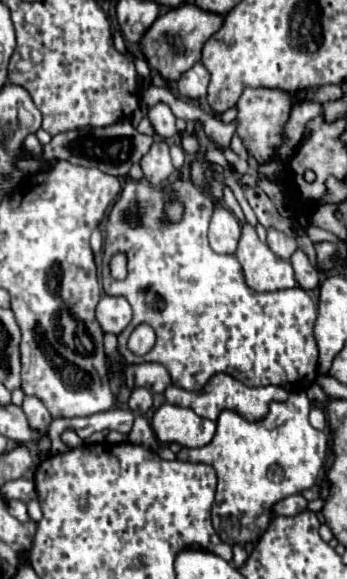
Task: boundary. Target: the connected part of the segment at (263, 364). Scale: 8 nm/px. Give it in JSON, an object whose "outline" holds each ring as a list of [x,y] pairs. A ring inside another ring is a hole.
{"outline":[[[129,179],[117,199],[117,203],[113,205],[111,213],[109,213],[109,219],[107,219],[107,227],[105,227],[105,251],[103,251],[103,289],[107,295],[121,295],[129,301],[129,305],[133,307],[133,319],[129,323],[129,327],[125,327],[125,331],[121,331],[119,335],[119,353],[123,357],[125,363],[145,363],[145,361],[155,361],[155,363],[161,363],[169,369],[171,377],[173,377],[173,385],[181,387],[181,389],[187,389],[187,391],[201,391],[201,387],[205,387],[205,383],[217,375],[217,373],[227,373],[235,379],[239,379],[241,383],[245,383],[247,387],[261,387],[261,385],[277,385],[277,387],[285,387],[289,393],[297,393],[297,391],[307,391],[315,379],[317,379],[317,343],[315,343],[315,337],[313,337],[313,325],[315,325],[315,319],[317,319],[317,307],[313,303],[313,299],[309,297],[309,293],[301,287],[291,287],[291,289],[279,289],[279,291],[267,291],[267,293],[257,293],[253,289],[247,287],[245,279],[243,279],[243,269],[239,265],[239,261],[233,257],[233,255],[219,255],[215,253],[211,247],[209,247],[209,241],[207,241],[207,227],[209,227],[209,219],[211,219],[211,213],[213,213],[213,203],[209,197],[201,195],[189,181],[177,181],[177,183],[171,183],[163,189],[153,189],[145,179],[141,181],[133,181]],[[169,199],[181,199],[181,203],[185,205],[185,215],[179,223],[173,223],[173,225],[163,225],[161,223],[161,217],[163,217],[163,207],[167,205]],[[129,207],[141,207],[141,227],[129,227],[129,223],[125,223],[125,215],[129,215]],[[115,253],[125,253],[127,255],[127,277],[123,281],[117,281],[111,277],[109,273],[109,259],[115,255]],[[141,323],[147,323],[153,327],[155,335],[157,335],[157,343],[155,347],[143,355],[143,357],[137,357],[133,355],[129,349],[127,349],[127,339],[131,335],[131,331],[141,325]]]}

